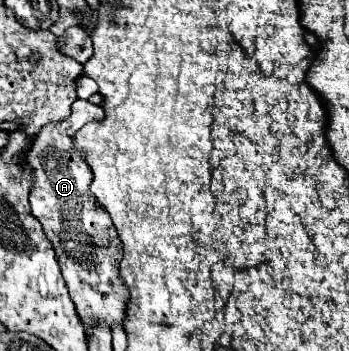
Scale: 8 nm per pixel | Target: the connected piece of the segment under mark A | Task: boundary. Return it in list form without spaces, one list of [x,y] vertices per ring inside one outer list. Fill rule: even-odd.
[[[77,99],[71,107],[71,115],[65,121],[49,123],[43,127],[43,131],[39,131],[39,135],[33,139],[35,143],[31,151],[25,157],[35,169],[35,185],[29,193],[31,211],[41,221],[45,235],[53,243],[71,301],[75,303],[87,335],[91,335],[95,323],[115,327],[115,323],[123,325],[127,319],[127,289],[119,281],[117,271],[117,261],[121,259],[117,231],[107,211],[103,211],[103,207],[99,207],[91,195],[91,169],[81,157],[71,155],[69,151],[73,145],[73,135],[83,125],[103,119],[103,115],[105,111],[101,105]]]

